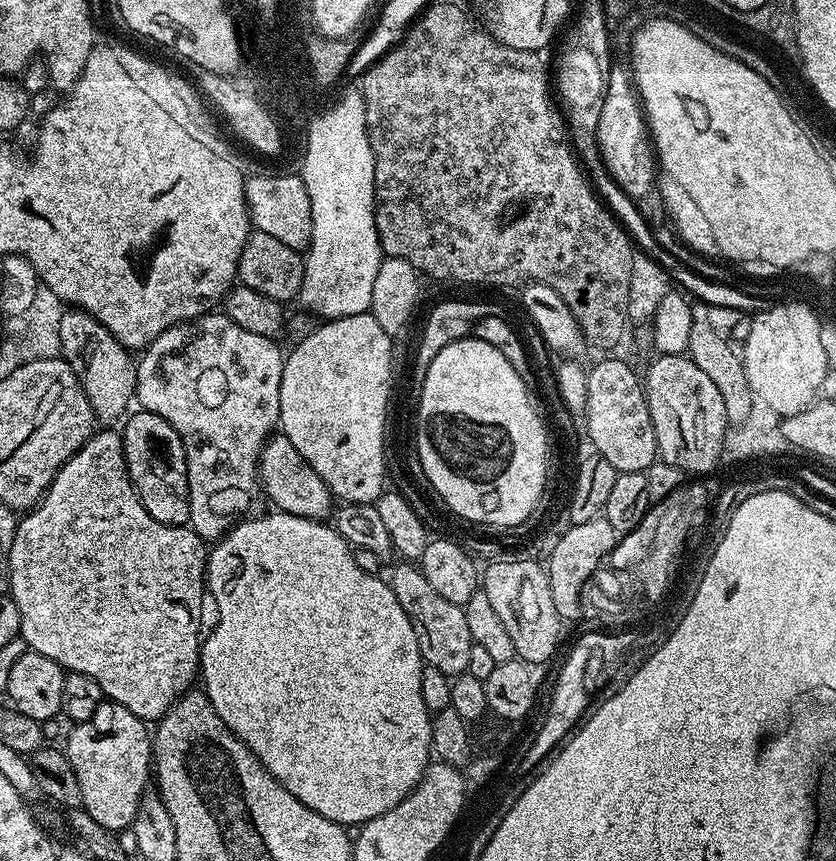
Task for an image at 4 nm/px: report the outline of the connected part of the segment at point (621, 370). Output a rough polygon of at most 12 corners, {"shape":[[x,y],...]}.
{"shape":[[624,360],[587,369],[595,455],[621,472],[658,458],[641,377]]}

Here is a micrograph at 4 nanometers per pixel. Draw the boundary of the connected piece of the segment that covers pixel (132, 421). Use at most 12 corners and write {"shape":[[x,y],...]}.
{"shape":[[143,410],[123,421],[124,457],[150,518],[187,525],[182,438]]}

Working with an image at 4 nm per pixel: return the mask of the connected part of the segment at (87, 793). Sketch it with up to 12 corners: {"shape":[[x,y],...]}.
{"shape":[[105,702],[68,736],[84,811],[117,834],[150,784],[149,725]]}

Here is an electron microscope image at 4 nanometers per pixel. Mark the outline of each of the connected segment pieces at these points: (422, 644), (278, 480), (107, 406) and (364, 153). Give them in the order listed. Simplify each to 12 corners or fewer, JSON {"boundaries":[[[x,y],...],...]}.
{"boundaries":[[[417,565],[388,581],[414,626],[420,656],[450,678],[473,645],[463,607]],[[283,434],[260,452],[258,479],[275,507],[327,521],[332,491]],[[80,308],[58,322],[60,356],[97,421],[119,421],[137,361]],[[364,97],[313,118],[299,307],[368,312],[382,253]]]}

